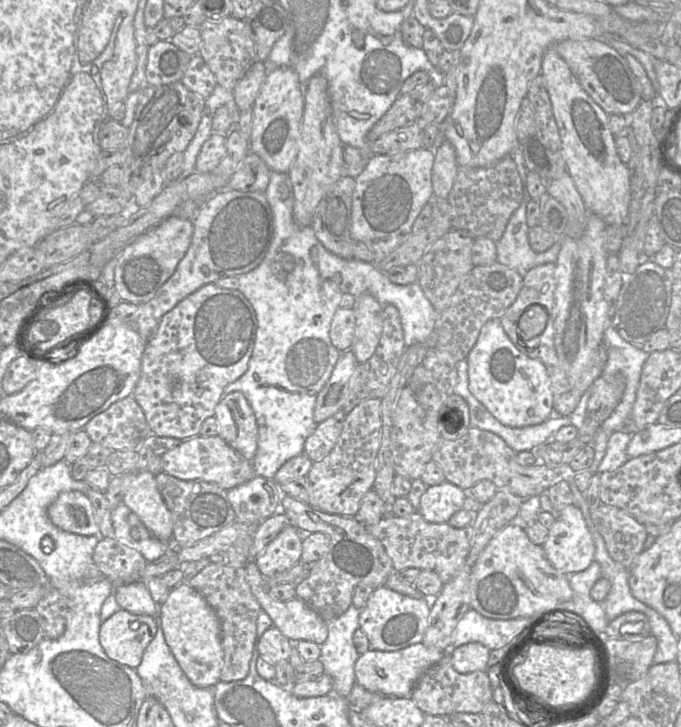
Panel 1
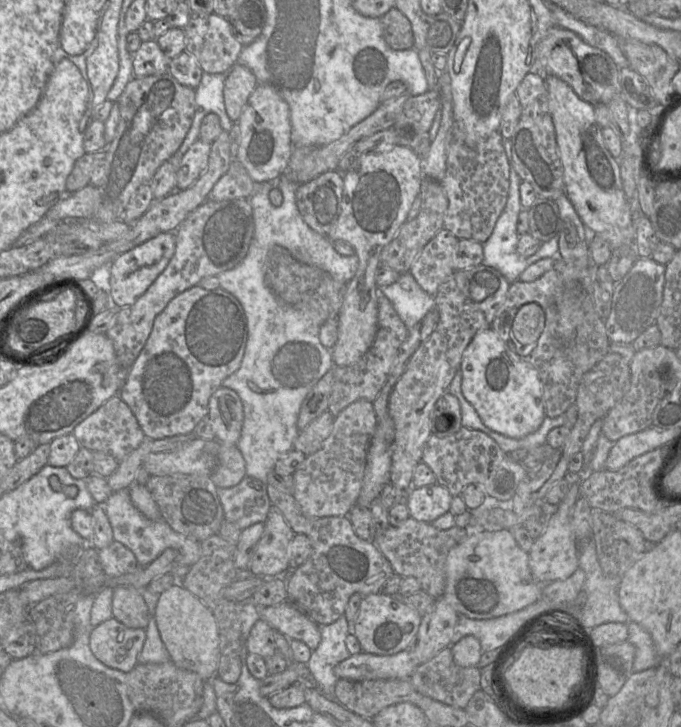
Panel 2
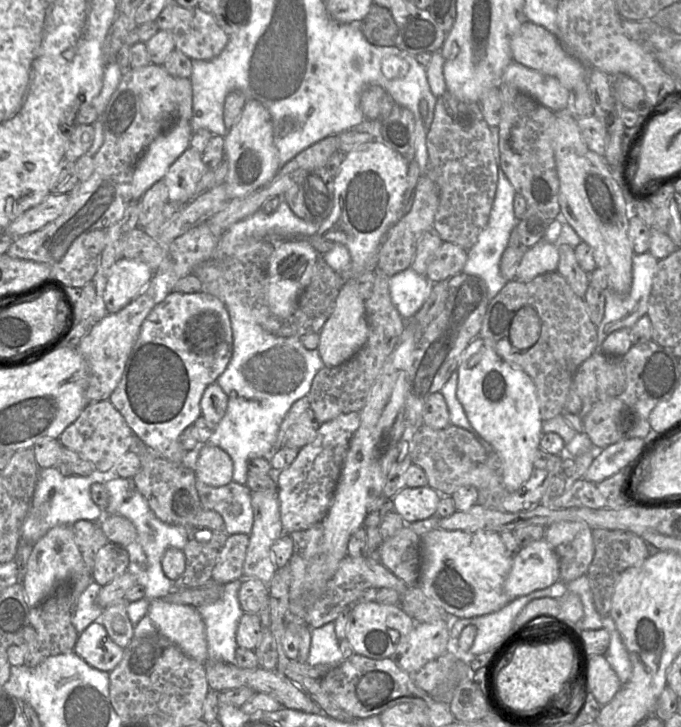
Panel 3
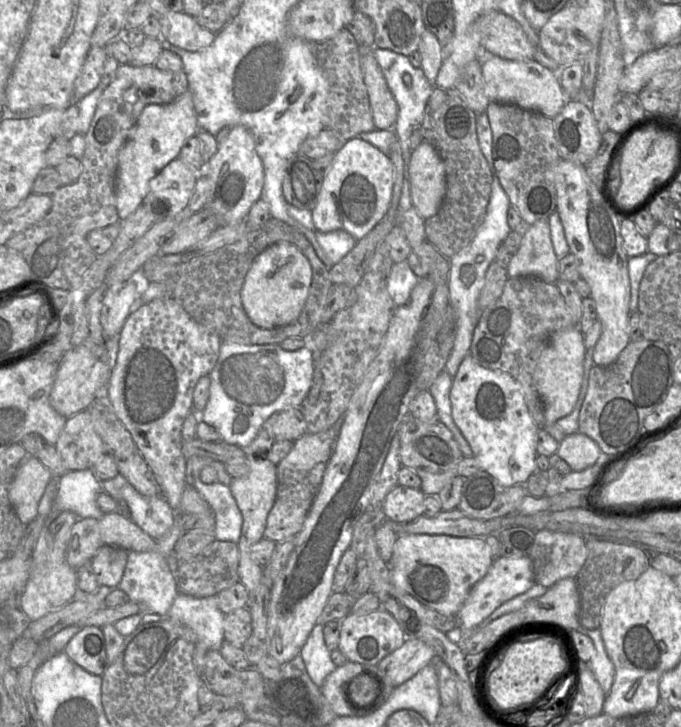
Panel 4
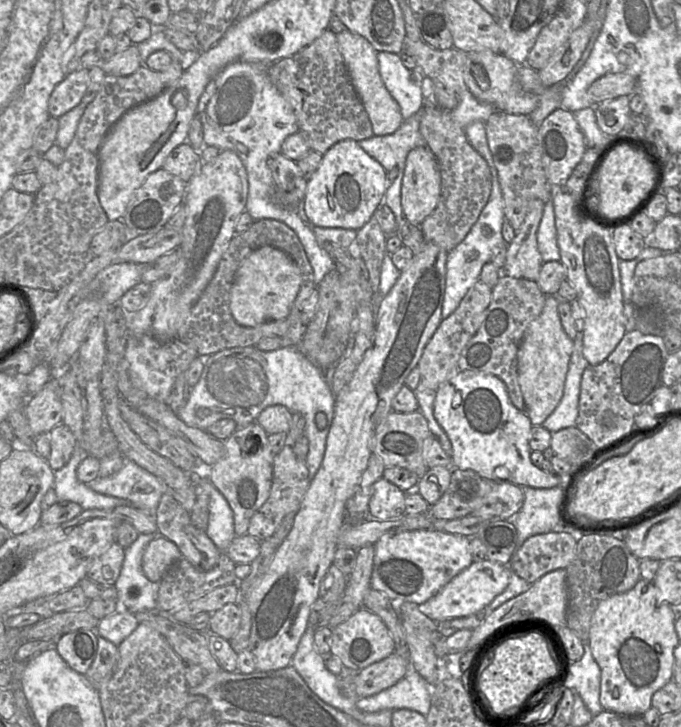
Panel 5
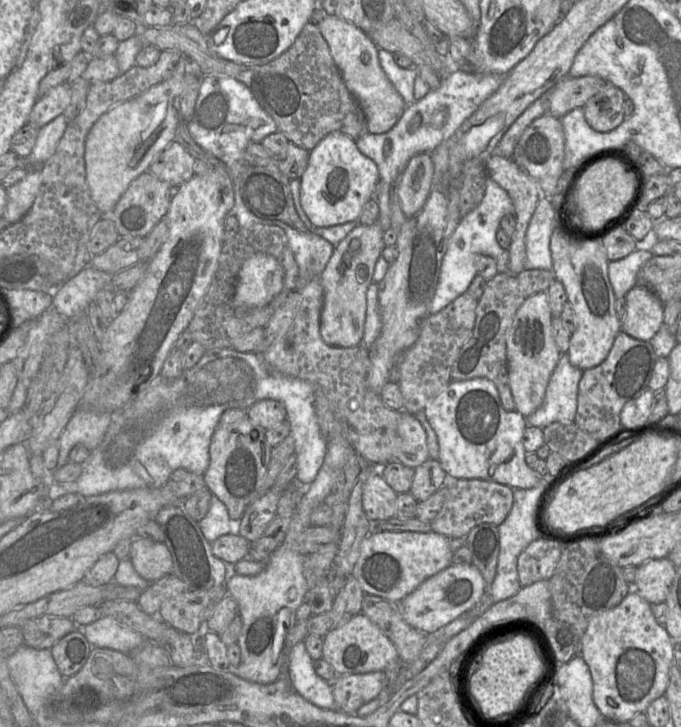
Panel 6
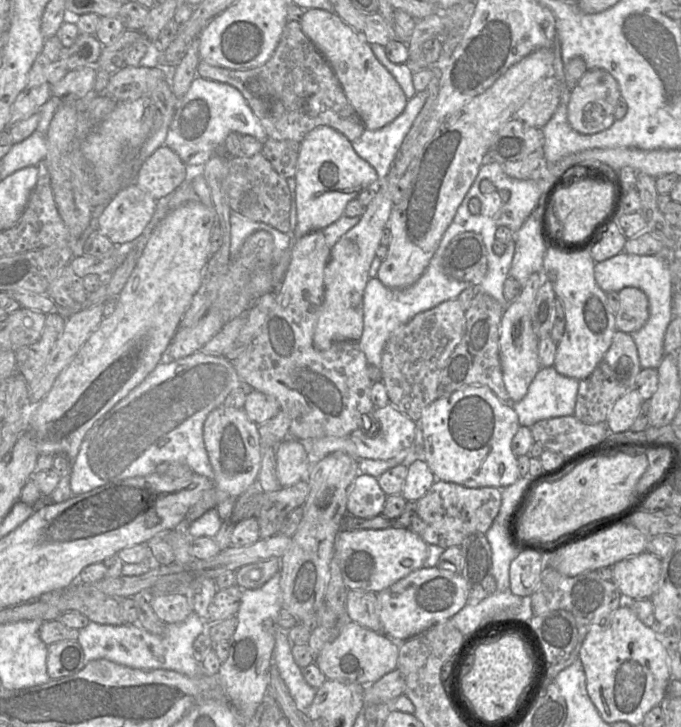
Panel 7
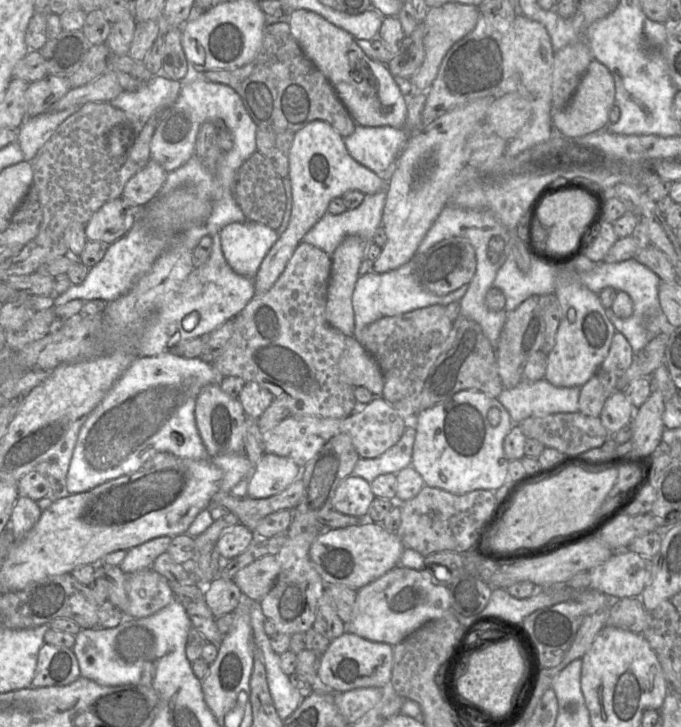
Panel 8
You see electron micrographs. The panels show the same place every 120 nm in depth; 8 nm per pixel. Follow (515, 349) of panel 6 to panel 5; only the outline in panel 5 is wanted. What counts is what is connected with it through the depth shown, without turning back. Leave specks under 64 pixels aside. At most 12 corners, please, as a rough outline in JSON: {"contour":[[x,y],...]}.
{"contour":[[557,297],[517,353],[525,413],[542,426],[561,401],[574,341]]}

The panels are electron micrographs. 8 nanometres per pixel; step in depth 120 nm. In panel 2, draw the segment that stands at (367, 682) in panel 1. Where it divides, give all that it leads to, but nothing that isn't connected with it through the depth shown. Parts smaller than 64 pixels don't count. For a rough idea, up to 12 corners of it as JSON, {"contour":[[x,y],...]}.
{"contour":[[409,650],[360,652],[334,672],[350,680],[406,679],[418,666]]}

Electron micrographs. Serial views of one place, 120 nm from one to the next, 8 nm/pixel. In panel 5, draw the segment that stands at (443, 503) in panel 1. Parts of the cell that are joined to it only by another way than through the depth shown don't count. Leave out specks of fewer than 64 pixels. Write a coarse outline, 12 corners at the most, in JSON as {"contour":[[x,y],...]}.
{"contour":[[383,477],[372,487],[370,519],[405,514],[407,492]]}

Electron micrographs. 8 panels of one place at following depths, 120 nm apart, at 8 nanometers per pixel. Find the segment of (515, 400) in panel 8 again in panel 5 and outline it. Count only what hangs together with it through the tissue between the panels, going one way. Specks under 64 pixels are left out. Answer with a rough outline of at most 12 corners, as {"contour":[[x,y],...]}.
{"contour":[[574,339],[562,399],[542,424],[551,434],[576,426],[589,366]]}

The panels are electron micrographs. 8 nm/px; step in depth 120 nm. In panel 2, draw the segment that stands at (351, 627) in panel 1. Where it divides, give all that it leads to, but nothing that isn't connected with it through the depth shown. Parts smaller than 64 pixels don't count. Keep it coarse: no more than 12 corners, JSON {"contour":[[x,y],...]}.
{"contour":[[343,615],[320,625],[321,641],[307,667],[320,691],[334,698],[335,666],[351,656]]}

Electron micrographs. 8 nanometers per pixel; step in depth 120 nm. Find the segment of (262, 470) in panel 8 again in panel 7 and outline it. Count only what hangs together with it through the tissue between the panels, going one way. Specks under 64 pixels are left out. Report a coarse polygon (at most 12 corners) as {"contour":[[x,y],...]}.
{"contour":[[290,436],[275,450],[281,487],[304,479],[310,460]]}

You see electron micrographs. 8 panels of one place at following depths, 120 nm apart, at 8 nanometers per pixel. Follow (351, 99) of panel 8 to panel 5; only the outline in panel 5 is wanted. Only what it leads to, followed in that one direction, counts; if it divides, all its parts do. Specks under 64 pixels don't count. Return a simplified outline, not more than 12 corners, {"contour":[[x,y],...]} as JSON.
{"contour":[[349,29],[336,36],[374,135],[404,118],[382,80],[378,51]]}

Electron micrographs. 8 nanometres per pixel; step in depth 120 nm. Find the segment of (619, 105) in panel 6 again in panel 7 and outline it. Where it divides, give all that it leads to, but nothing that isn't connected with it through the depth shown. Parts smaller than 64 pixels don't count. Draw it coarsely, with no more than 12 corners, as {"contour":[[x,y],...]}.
{"contour":[[602,69],[570,91],[567,117],[581,134],[612,126],[621,93]]}

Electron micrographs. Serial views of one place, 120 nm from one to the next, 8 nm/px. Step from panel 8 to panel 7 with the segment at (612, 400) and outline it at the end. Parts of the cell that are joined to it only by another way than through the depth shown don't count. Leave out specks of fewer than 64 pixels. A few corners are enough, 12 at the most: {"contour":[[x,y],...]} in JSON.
{"contour":[[635,388],[619,398],[606,426],[621,433],[640,414],[644,401]]}

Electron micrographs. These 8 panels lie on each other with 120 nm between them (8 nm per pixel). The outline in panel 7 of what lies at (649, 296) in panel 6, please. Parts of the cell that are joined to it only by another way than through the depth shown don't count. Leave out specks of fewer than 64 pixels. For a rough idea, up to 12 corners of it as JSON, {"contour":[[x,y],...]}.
{"contour":[[619,293],[616,329],[631,334],[649,318],[645,293]]}

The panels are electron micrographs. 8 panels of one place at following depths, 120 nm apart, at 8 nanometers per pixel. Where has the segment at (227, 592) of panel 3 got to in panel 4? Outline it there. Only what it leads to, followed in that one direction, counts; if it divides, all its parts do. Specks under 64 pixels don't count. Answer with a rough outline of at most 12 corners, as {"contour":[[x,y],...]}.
{"contour":[[178,593],[167,615],[219,651],[225,614],[216,595]]}

